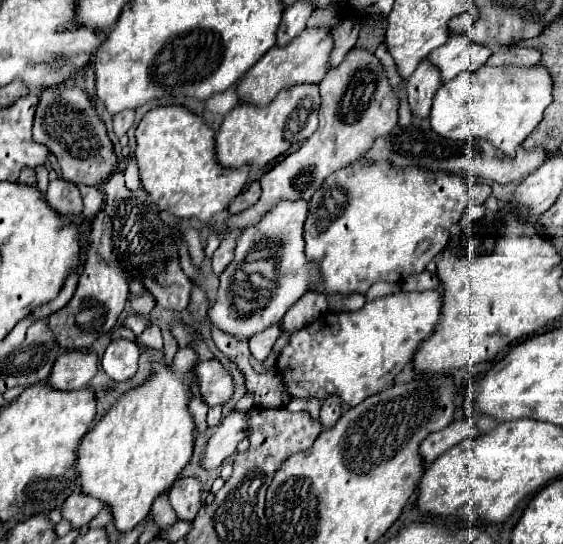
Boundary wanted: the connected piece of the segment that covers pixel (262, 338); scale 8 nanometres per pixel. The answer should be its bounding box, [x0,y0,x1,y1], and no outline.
[250,324,280,362]

